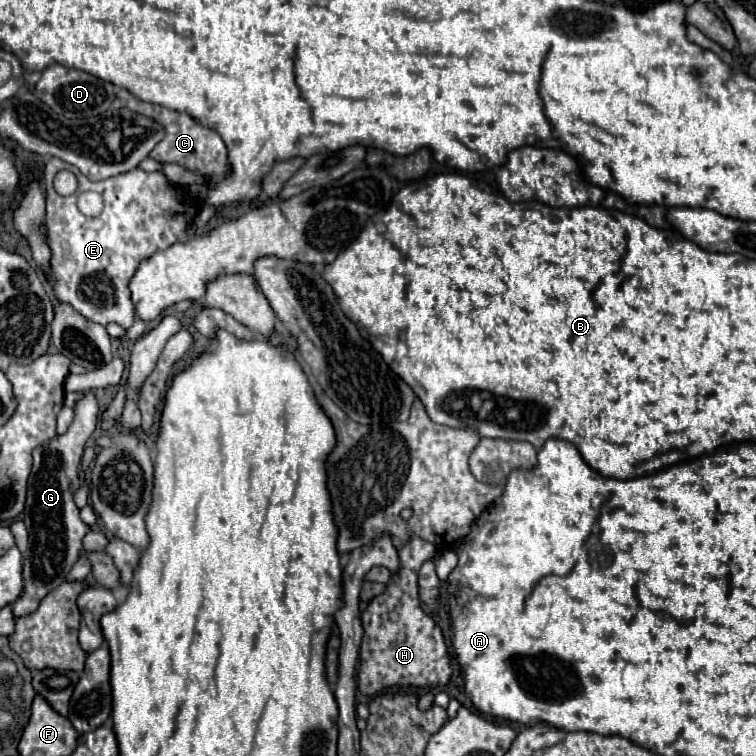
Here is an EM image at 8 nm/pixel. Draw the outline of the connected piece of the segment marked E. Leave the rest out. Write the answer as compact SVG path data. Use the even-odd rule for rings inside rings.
M48 158L44 182L46 182L46 190L48 190L46 230L48 230L48 244L52 248L54 294L56 294L56 298L62 300L62 302L68 302L74 310L78 310L82 316L86 316L92 322L98 322L102 326L106 326L108 322L116 322L122 328L130 328L132 322L136 320L136 312L134 312L134 304L130 300L128 280L132 278L140 260L152 256L154 252L160 252L168 246L172 246L176 242L188 240L186 226L194 220L194 216L198 212L198 204L192 202L192 200L178 200L174 186L166 180L166 176L162 172L144 172L140 168L112 176L112 178L106 178L106 180L90 182L84 174L80 174L80 170L76 170L76 166L68 164L60 158ZM58 170L70 170L70 172L76 174L78 190L72 196L60 196L52 188L52 180L54 180ZM86 190L94 190L104 198L104 210L98 218L84 216L76 206L80 192L86 192ZM124 216L126 216L126 234L112 234L112 220L114 220L114 224L118 224L118 220L122 224Z

